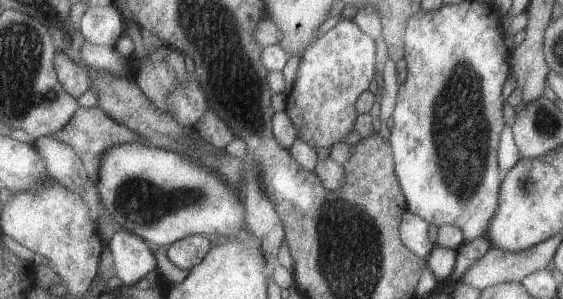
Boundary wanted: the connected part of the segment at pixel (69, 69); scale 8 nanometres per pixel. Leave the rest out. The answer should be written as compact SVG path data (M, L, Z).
M58 51L56 67L60 75L60 81L75 98L92 89L92 74L75 62L66 52Z

